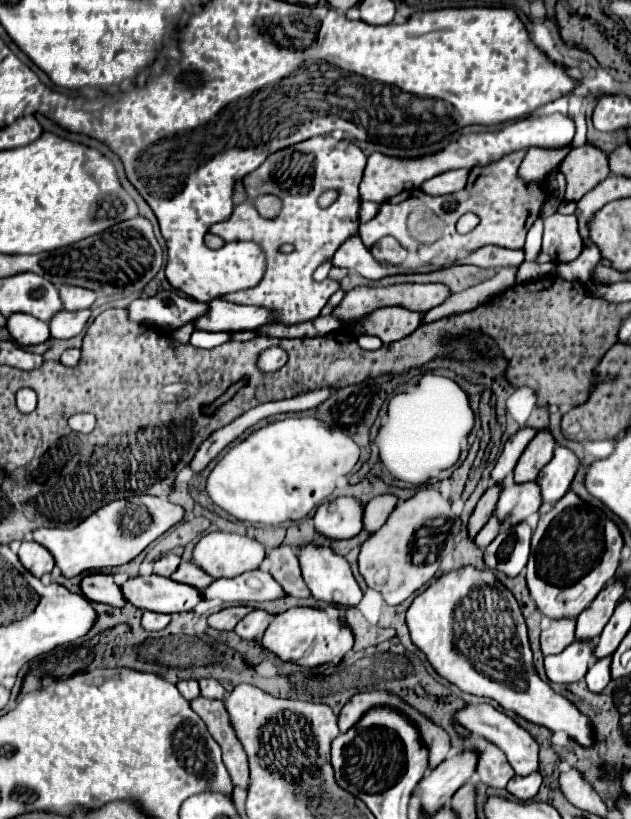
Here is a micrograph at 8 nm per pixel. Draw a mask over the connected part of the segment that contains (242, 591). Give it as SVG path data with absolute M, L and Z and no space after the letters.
M263 570L257 572L245 572L237 578L219 578L209 588L203 590L203 598L221 598L223 602L267 602L267 600L279 600L285 598L287 592L283 586Z

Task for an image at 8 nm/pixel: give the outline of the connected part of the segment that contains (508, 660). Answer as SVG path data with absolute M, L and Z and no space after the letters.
M465 566L437 578L425 592L421 592L407 610L407 626L411 632L413 644L425 654L429 664L439 672L441 678L455 684L459 690L475 696L487 696L497 700L505 710L515 712L517 716L541 724L553 732L567 732L579 744L589 746L593 742L591 722L581 714L567 698L555 694L547 682L543 682L533 666L533 654L527 640L527 626L521 616L519 604L513 594L497 582L491 570L475 570Z

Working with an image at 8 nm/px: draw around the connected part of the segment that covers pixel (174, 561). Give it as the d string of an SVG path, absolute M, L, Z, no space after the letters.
M165 554L153 564L153 572L161 574L161 576L171 576L175 572L175 568L179 566L179 562L181 562L181 558L177 554Z

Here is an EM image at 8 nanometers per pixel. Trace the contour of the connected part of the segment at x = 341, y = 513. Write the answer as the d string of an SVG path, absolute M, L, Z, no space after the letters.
M337 498L333 502L325 502L313 516L315 532L331 540L353 538L363 528L361 514L363 504L359 504L355 498Z

